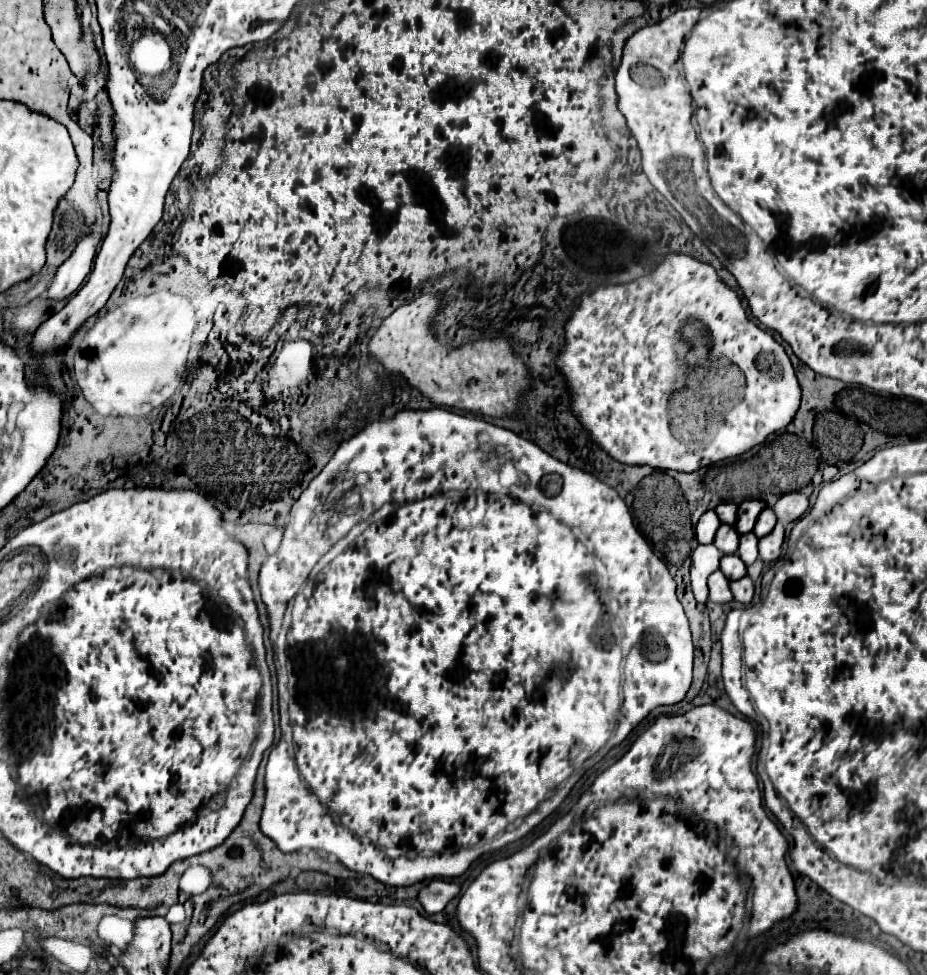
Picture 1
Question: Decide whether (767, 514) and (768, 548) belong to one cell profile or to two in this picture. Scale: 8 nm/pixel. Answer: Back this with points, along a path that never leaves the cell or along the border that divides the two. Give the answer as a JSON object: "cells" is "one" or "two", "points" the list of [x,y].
{"cells":"two","points":[[760,539],[763,538],[763,536],[769,534],[769,532],[773,531],[776,521]]}

